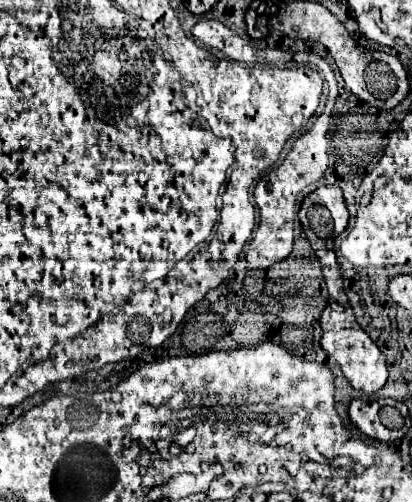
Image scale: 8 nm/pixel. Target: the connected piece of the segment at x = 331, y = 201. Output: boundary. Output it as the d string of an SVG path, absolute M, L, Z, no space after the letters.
M321 186L303 200L301 210L299 210L299 220L301 220L303 230L305 230L309 240L311 240L311 234L313 234L313 210L315 208L325 208L329 212L329 218L331 218L331 230L329 232L333 236L339 236L347 228L349 212L347 212L341 188Z

